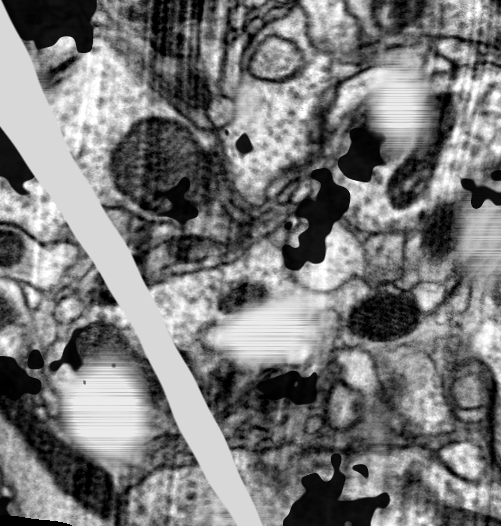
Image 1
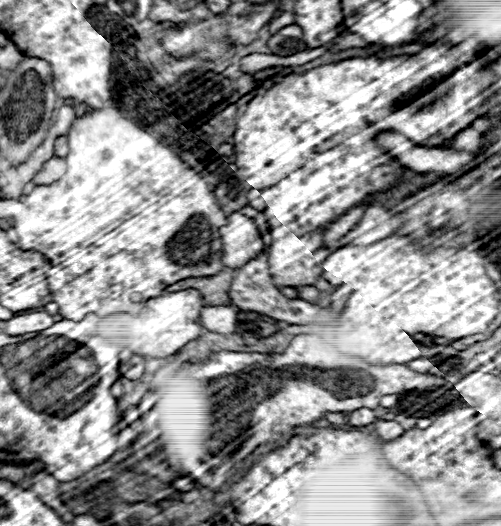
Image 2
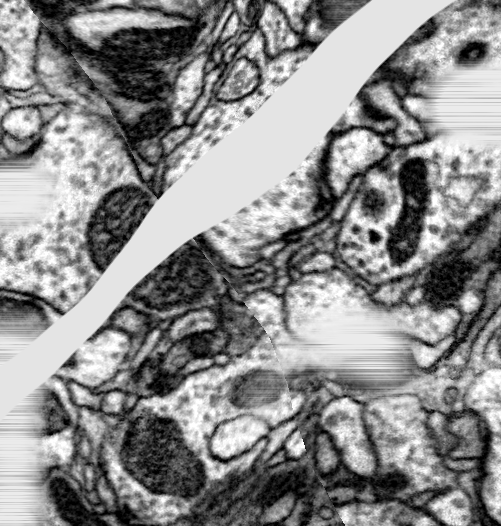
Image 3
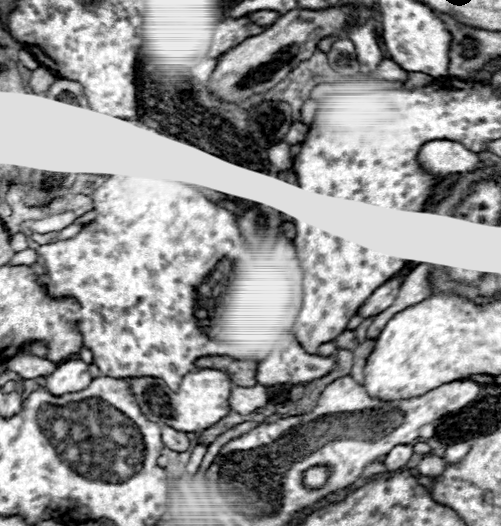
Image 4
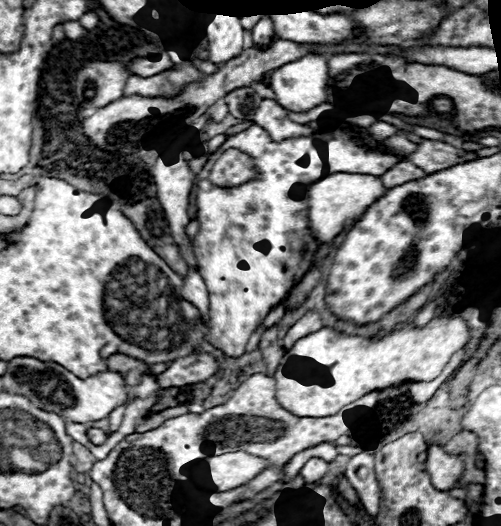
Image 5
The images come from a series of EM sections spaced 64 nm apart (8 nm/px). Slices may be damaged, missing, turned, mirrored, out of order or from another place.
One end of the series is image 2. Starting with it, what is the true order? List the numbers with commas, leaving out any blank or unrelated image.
2, 4, 5, 3, 1

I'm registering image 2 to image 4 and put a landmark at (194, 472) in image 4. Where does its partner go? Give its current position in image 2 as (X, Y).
(151, 404)

